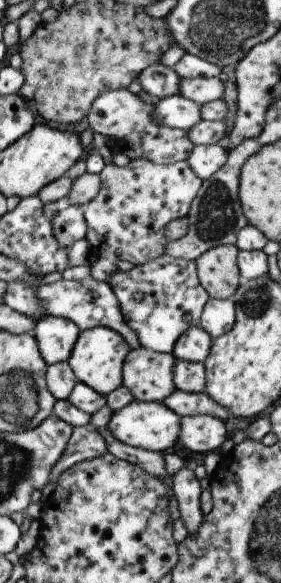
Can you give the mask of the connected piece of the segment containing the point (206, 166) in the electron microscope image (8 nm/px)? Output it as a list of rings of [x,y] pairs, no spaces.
[[[217,143],[213,145],[195,145],[189,152],[186,164],[199,180],[205,180],[210,178],[211,174],[217,171],[217,168],[223,166],[226,154],[225,149],[218,146]]]

